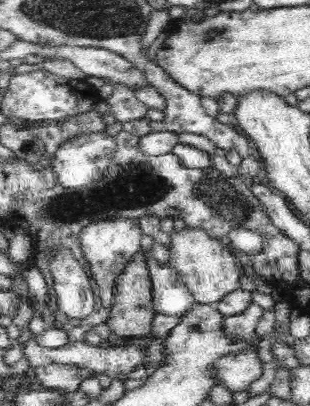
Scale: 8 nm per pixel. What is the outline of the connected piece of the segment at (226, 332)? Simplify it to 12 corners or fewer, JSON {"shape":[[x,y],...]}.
{"shape":[[252,303],[241,315],[223,318],[233,343],[253,341],[263,313]]}

